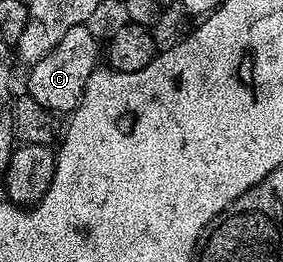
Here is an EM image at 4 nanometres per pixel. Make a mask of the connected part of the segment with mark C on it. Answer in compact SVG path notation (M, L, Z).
M82 25L75 29L67 29L67 34L60 39L59 45L55 45L55 49L47 53L47 57L28 68L28 98L39 101L39 105L54 113L72 113L76 109L91 73L99 65L97 39L93 36L91 28L92 26Z

